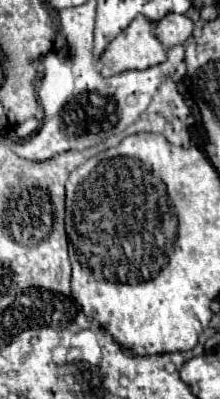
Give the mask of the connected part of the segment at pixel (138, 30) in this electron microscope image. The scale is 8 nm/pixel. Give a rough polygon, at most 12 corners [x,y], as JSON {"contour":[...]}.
{"contour":[[137,16],[103,52],[101,74],[165,62],[153,24]]}

